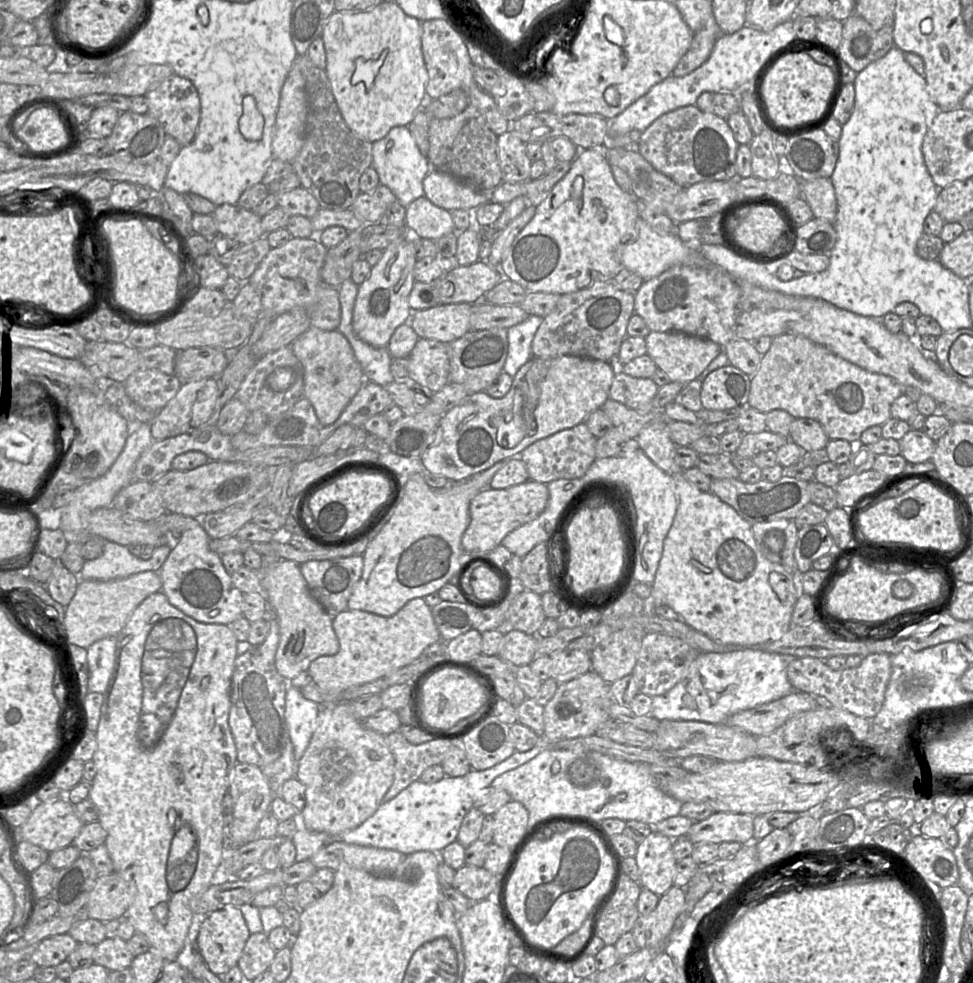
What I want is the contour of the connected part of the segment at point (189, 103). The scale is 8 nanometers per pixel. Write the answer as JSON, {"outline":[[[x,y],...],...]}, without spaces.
{"outline":[[[171,75],[145,95],[148,102],[148,114],[155,118],[166,135],[173,137],[180,146],[192,142],[200,119],[200,98],[193,83],[184,77]]]}

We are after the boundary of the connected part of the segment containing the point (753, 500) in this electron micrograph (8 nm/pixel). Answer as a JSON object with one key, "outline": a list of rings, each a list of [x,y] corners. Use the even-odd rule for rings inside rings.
{"outline":[[[782,476],[776,482],[760,480],[744,483],[739,478],[712,479],[710,492],[730,505],[750,524],[777,519],[794,520],[799,511],[810,502],[809,482],[794,477]]]}

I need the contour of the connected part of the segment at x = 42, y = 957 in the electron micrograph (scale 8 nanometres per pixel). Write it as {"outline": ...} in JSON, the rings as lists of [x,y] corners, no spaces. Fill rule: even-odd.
{"outline":[[[69,934],[55,935],[41,941],[30,959],[37,967],[56,967],[67,961],[77,945]]]}

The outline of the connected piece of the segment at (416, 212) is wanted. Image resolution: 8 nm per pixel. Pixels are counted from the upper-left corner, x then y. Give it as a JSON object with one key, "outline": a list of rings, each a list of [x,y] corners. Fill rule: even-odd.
{"outline":[[[425,197],[406,207],[405,227],[408,238],[417,236],[433,241],[455,231],[451,212],[435,206]]]}

